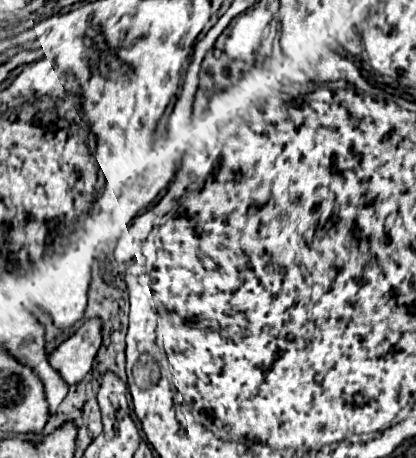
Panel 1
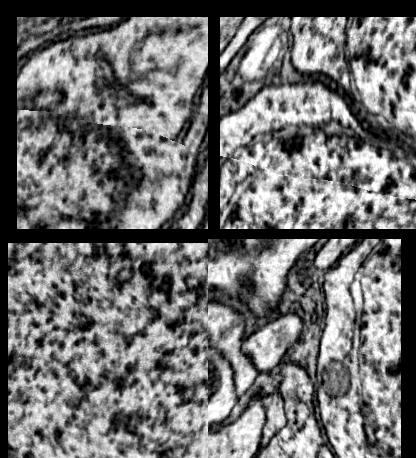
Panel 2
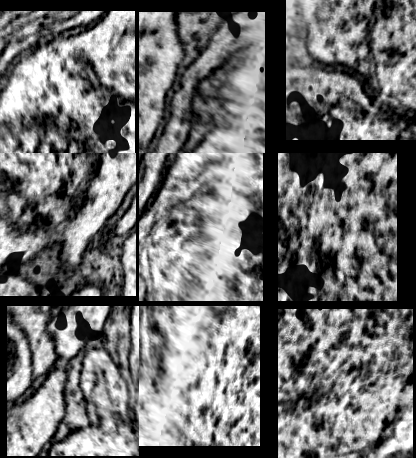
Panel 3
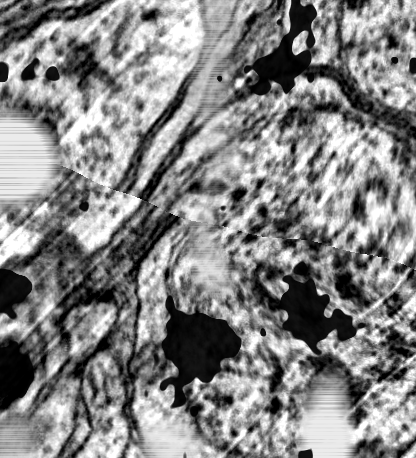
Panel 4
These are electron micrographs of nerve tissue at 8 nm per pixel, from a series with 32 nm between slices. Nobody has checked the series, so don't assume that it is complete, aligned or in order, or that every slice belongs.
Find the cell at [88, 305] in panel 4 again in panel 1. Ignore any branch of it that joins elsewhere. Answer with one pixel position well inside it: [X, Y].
[73, 360]

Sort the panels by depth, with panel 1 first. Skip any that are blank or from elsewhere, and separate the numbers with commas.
1, 2, 3, 4

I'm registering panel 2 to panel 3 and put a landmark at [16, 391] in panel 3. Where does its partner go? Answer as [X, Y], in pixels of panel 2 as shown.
[224, 408]

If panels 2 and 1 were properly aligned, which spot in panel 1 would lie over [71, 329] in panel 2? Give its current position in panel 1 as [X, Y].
[260, 302]

